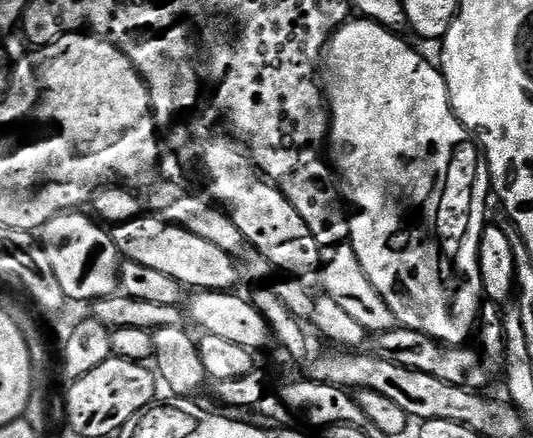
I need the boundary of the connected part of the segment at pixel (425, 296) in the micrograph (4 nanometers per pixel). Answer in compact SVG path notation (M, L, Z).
M351 18L334 31L324 53L324 95L330 109L330 134L328 148L334 151L333 167L348 193L351 205L359 208L350 218L350 239L356 258L360 258L360 266L372 286L388 302L388 306L398 318L399 325L404 328L415 328L444 344L465 345L466 340L475 331L479 323L479 312L484 301L484 289L480 278L480 238L488 223L486 217L486 199L491 199L492 185L490 183L490 167L486 165L483 153L476 143L475 137L460 123L454 113L450 101L450 91L446 80L442 77L442 69L437 63L429 64L412 45L398 37L397 31L384 27L365 18Z

